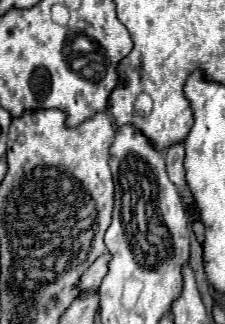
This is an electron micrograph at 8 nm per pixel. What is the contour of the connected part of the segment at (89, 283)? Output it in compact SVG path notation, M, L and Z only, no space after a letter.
M104 253L104 255L100 255L100 257L88 267L88 271L82 275L82 281L80 281L82 293L100 287L102 279L104 279L106 273L108 273L108 261L110 261L110 257L112 257L110 253Z

